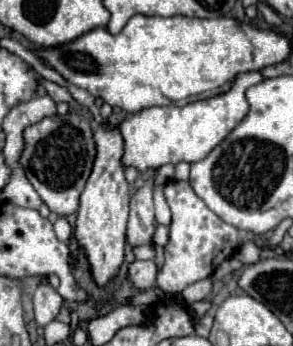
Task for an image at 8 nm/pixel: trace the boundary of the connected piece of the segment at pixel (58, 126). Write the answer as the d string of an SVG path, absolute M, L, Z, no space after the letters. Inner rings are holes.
M80 114L50 116L34 126L28 126L24 130L24 140L26 148L20 162L24 164L24 168L36 174L38 196L58 216L67 217L74 214L78 210L80 195L90 176L92 162L96 156L96 146L88 120Z

